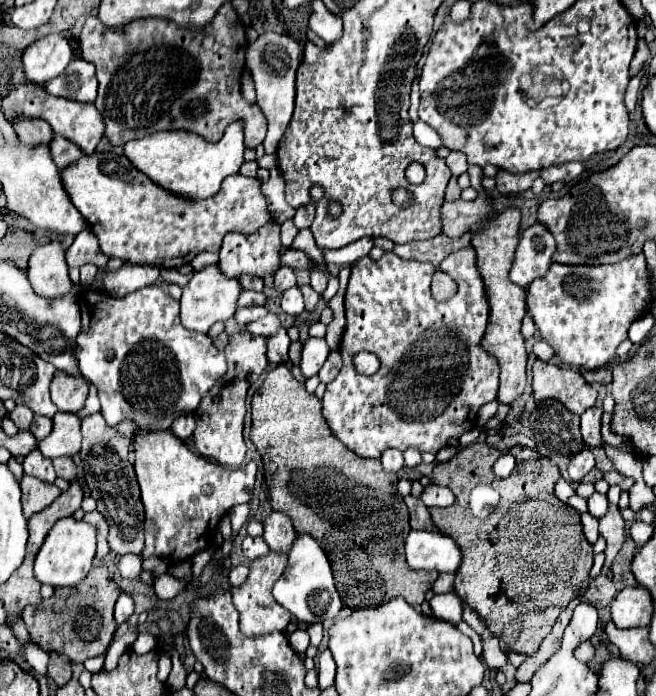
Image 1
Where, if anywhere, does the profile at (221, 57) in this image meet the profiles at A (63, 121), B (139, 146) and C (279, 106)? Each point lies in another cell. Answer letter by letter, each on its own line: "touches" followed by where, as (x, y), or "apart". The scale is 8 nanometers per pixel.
A: touches (101, 117)
B: touches (187, 131)
C: touches (265, 119)

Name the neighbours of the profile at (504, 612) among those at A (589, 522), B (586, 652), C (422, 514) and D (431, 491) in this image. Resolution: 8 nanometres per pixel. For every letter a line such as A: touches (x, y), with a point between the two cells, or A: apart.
A: touches (583, 532)
B: apart
C: touches (432, 519)
D: touches (449, 489)

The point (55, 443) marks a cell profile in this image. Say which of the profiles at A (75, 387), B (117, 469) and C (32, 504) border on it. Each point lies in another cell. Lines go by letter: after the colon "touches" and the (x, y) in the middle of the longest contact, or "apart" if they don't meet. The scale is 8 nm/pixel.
A: touches (68, 412)
B: touches (80, 436)
C: apart

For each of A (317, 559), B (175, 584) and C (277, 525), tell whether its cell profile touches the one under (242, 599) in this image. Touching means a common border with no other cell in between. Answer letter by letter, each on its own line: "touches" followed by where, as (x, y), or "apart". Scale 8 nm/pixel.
A: touches (273, 594)
B: apart
C: touches (279, 553)

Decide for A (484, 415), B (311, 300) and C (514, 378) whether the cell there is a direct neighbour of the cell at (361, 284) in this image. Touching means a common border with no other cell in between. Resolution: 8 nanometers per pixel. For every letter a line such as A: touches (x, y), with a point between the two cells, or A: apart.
A: touches (479, 410)
B: apart
C: touches (487, 320)

